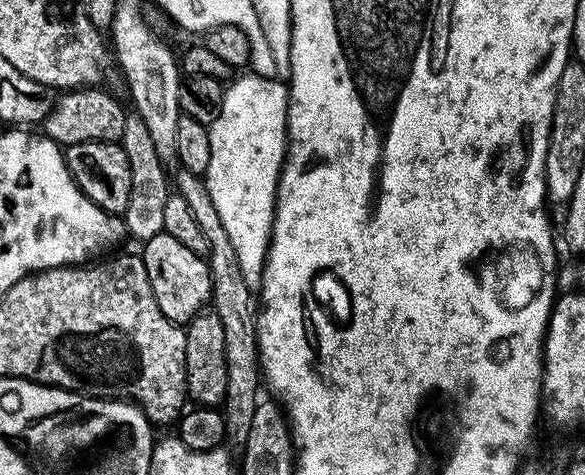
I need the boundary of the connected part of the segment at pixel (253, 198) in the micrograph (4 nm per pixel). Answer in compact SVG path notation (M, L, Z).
M273 75L239 77L228 82L219 119L209 125L211 163L207 163L203 180L219 219L223 219L227 239L235 247L235 255L239 255L239 267L243 267L246 281L257 287L269 250L277 184L289 147L289 91L286 82Z

